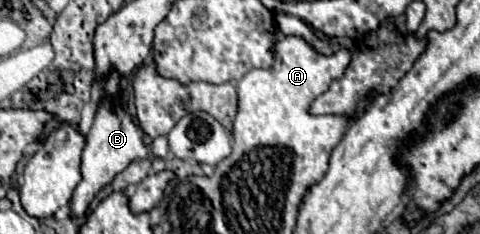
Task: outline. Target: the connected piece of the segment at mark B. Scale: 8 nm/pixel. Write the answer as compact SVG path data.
M115 72L105 80L103 90L105 90L105 98L101 100L101 104L97 108L95 122L91 126L91 132L87 136L87 144L85 144L83 154L81 154L81 176L83 176L83 180L77 184L73 198L71 198L71 204L69 204L71 206L71 218L85 216L89 204L93 202L93 198L97 196L97 192L103 186L111 184L113 178L119 172L123 172L135 158L147 158L149 156L147 146L143 144L143 130L131 122L131 116L125 110L111 106L113 94L119 92L119 76Z

